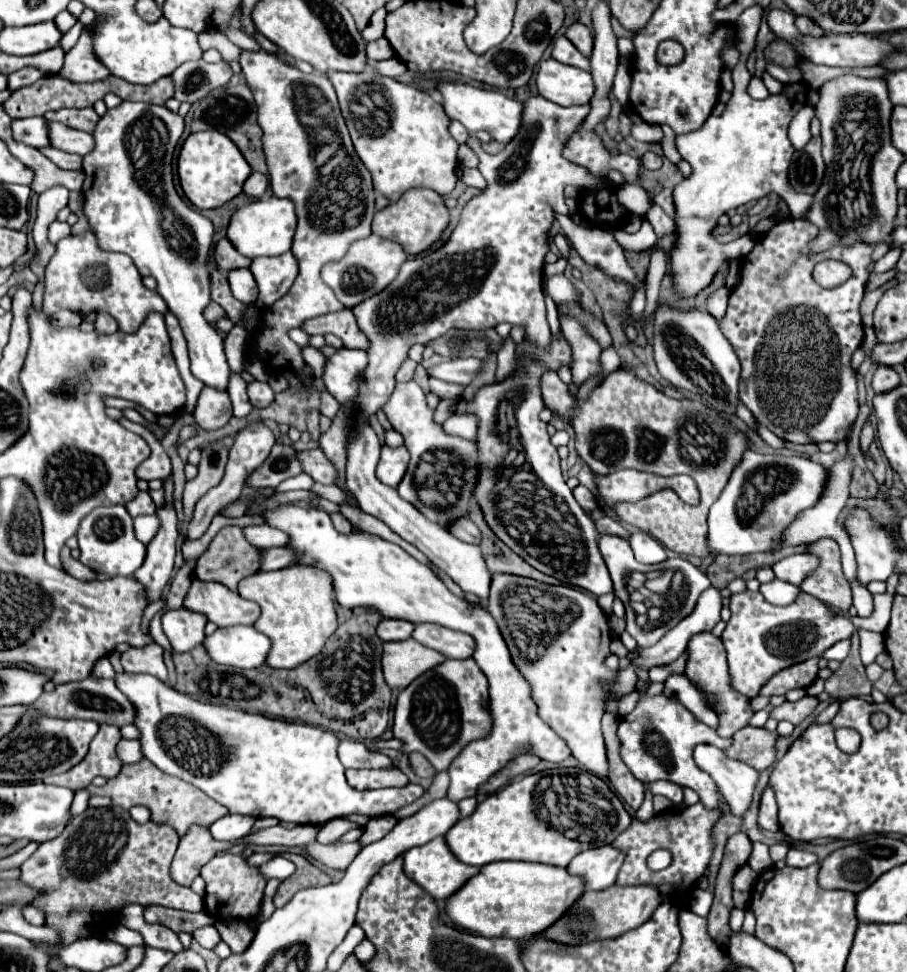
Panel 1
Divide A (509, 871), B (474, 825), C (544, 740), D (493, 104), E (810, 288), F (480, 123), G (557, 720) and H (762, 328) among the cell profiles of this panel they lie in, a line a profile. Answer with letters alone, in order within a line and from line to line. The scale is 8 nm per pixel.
A
B
C
D F
E H
G

